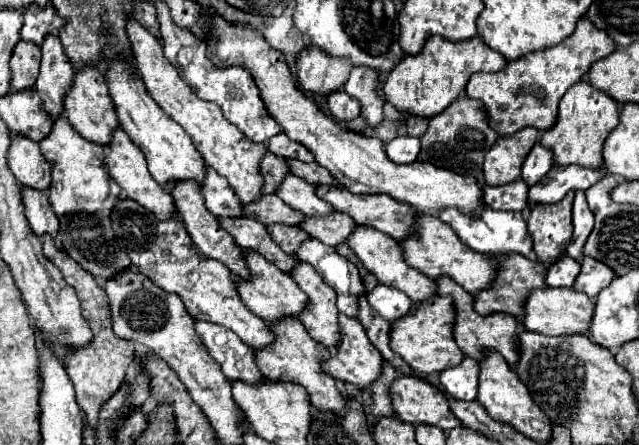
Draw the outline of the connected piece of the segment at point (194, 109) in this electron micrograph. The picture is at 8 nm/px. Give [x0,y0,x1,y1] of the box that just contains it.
[126,16,266,204]

